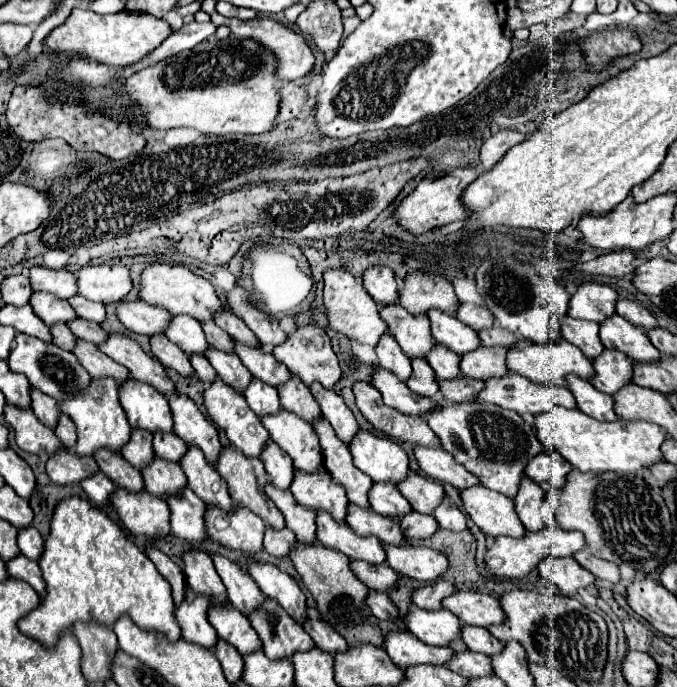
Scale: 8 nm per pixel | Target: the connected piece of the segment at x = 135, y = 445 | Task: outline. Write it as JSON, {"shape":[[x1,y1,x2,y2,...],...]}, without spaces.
{"shape":[[134,430,132,440,128,442,128,448,124,450,124,458,138,470,146,468,154,460,154,448,152,448,152,436,148,432]]}

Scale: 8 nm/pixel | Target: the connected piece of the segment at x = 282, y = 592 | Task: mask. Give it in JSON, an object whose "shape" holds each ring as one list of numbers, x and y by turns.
{"shape":[[252,562,248,570,254,582,258,584,258,588,264,592,264,596,276,600,288,612,288,616,292,616,298,624,304,624,306,596,296,580,292,580,286,572,278,570,272,564]]}

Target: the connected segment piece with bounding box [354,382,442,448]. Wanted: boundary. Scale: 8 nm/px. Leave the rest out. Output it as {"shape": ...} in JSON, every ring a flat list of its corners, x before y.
{"shape":[[358,382,354,384,354,396,366,420,378,432,384,432,388,438,420,444,424,448,442,448,440,438,428,428,426,420,416,420,410,416,400,416,400,412,392,412,392,408,384,406,382,396,374,386]]}

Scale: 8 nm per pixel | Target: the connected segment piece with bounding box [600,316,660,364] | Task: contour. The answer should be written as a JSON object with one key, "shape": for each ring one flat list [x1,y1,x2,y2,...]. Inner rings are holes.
{"shape":[[614,316,614,320,600,324,600,340,606,348,620,350,630,360,640,364,652,364,660,360,660,352,650,342,646,332,628,324,628,320,622,320,622,316]]}

